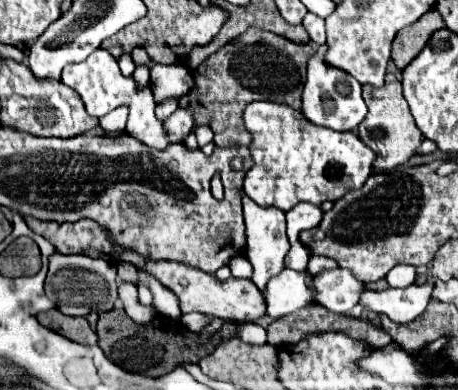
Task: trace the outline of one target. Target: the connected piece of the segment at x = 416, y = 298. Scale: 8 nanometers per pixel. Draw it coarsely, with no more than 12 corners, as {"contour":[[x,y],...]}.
{"contour":[[434,286],[364,288],[358,304],[406,324],[426,310]]}

